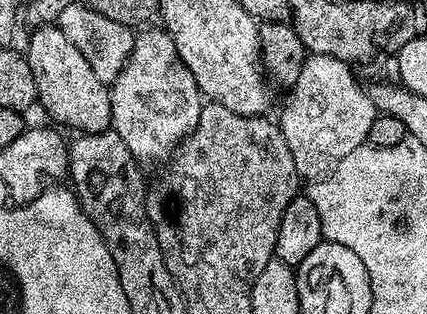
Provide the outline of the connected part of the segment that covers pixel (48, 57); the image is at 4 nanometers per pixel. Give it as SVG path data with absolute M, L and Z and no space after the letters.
M55 24L36 27L31 34L25 55L29 70L33 70L38 107L43 107L56 120L56 125L64 124L59 125L64 129L76 128L74 131L79 134L106 133L111 128L108 85L103 84L97 74L93 74L81 50L77 50L77 46L73 46L73 42L69 42L69 38L65 38L63 31Z

